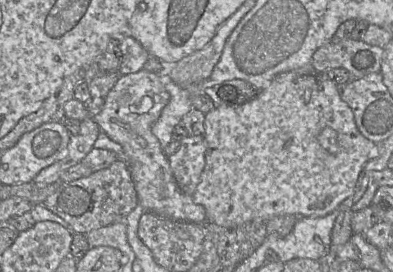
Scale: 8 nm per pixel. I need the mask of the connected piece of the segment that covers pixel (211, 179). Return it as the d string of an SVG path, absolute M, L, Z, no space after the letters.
M312 67L298 69L276 76L252 100L238 106L221 106L205 114L204 138L206 142L205 167L192 198L202 205L207 214L207 221L225 227L236 227L245 222L262 219L268 220L278 215L297 217L322 217L336 210L347 198L354 195L359 176L365 164L372 157L376 144L365 138L358 130L351 108L341 98L341 88L326 77L325 73L316 73Z

